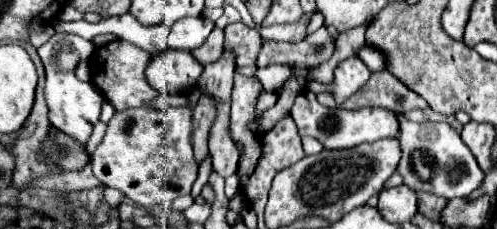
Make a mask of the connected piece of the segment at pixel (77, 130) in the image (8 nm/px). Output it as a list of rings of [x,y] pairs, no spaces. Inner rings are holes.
[[[55,32],[49,42],[45,42],[39,48],[39,56],[45,66],[47,82],[45,82],[45,102],[49,108],[49,120],[55,128],[67,132],[81,144],[87,144],[87,138],[99,120],[101,114],[101,102],[103,96],[101,92],[91,84],[91,82],[81,82],[75,76],[75,68],[81,60],[89,58],[93,54],[93,42],[77,36],[77,34],[65,34],[65,32]]]

